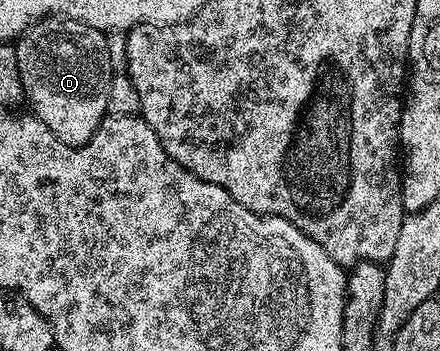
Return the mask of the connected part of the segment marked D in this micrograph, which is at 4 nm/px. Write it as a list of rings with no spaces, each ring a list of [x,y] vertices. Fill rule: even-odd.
[[[50,17],[28,27],[16,40],[19,77],[23,81],[25,99],[37,116],[63,145],[82,147],[107,118],[109,86],[115,74],[109,60],[106,32],[88,27],[74,19]]]

